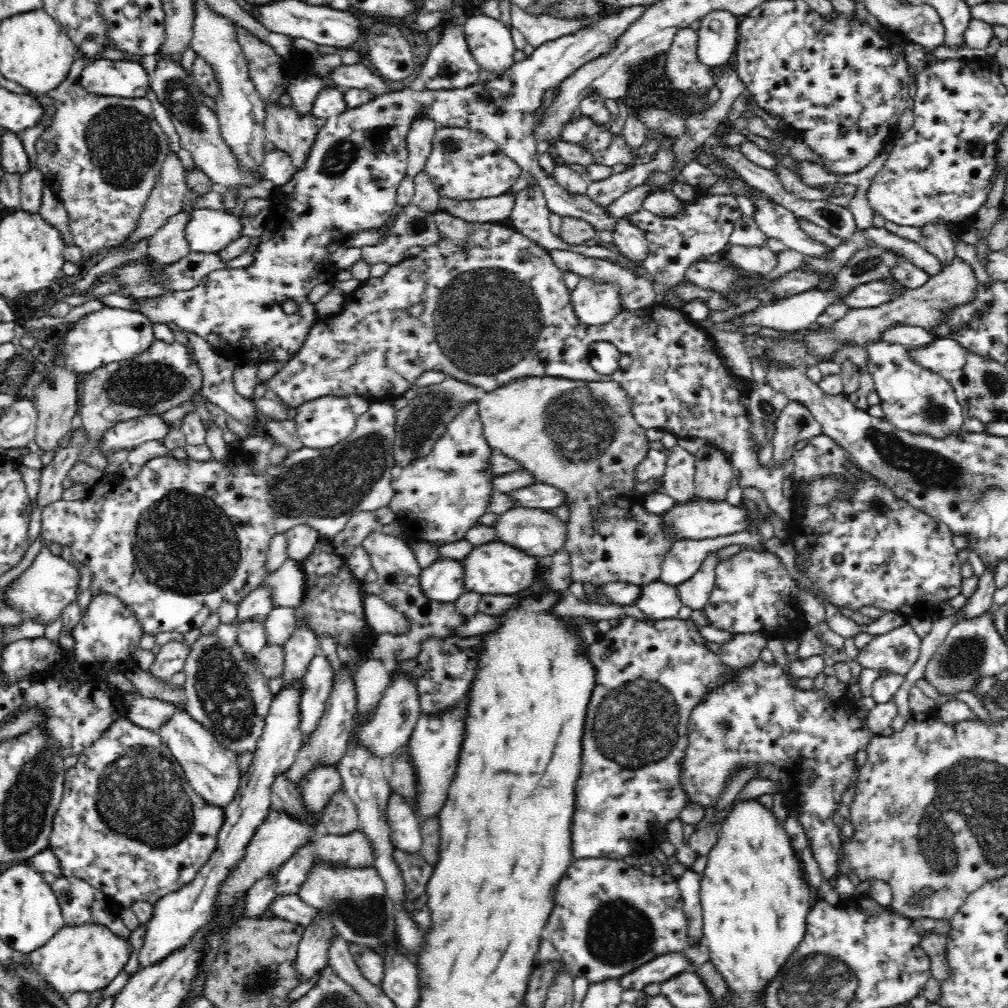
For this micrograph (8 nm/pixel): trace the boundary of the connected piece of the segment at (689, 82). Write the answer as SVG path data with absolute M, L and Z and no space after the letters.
M692 28L680 30L675 36L675 41L672 42L671 48L667 52L665 66L665 84L674 90L680 91L686 96L706 94L716 85L715 76L711 72L711 68L703 66L697 58L697 32Z

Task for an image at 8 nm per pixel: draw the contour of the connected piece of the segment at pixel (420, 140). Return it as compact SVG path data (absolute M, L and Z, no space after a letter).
M420 118L416 121L406 140L407 152L409 158L407 161L407 176L413 180L419 175L420 171L424 171L428 157L432 150L432 138L438 125L432 120Z

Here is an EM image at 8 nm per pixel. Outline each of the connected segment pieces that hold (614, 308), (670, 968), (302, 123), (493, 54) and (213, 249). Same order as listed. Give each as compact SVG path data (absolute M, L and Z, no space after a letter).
M582 279L569 293L574 315L582 324L591 327L612 322L623 309L618 287L610 283Z
M664 954L656 960L640 966L640 969L626 974L618 980L622 990L643 991L648 984L661 984L664 986L668 980L690 969L689 961L681 954Z
M278 103L265 105L268 118L264 126L266 138L275 148L292 158L296 171L305 169L308 155L319 132L320 122L312 116L299 116L291 105Z
M482 15L462 18L461 28L470 53L482 70L500 76L514 64L516 48L510 29L498 19Z
M194 209L185 223L184 238L190 252L219 253L230 242L240 238L241 224L238 216L225 210Z

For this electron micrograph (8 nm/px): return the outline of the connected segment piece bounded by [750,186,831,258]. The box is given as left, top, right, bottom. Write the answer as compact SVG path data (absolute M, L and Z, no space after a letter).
M750 186L750 190L752 190L752 202L756 206L753 218L768 238L780 240L787 249L800 252L806 258L820 256L822 252L831 250L830 247L810 238L798 222L800 217L791 210L774 202L765 192L753 186Z

